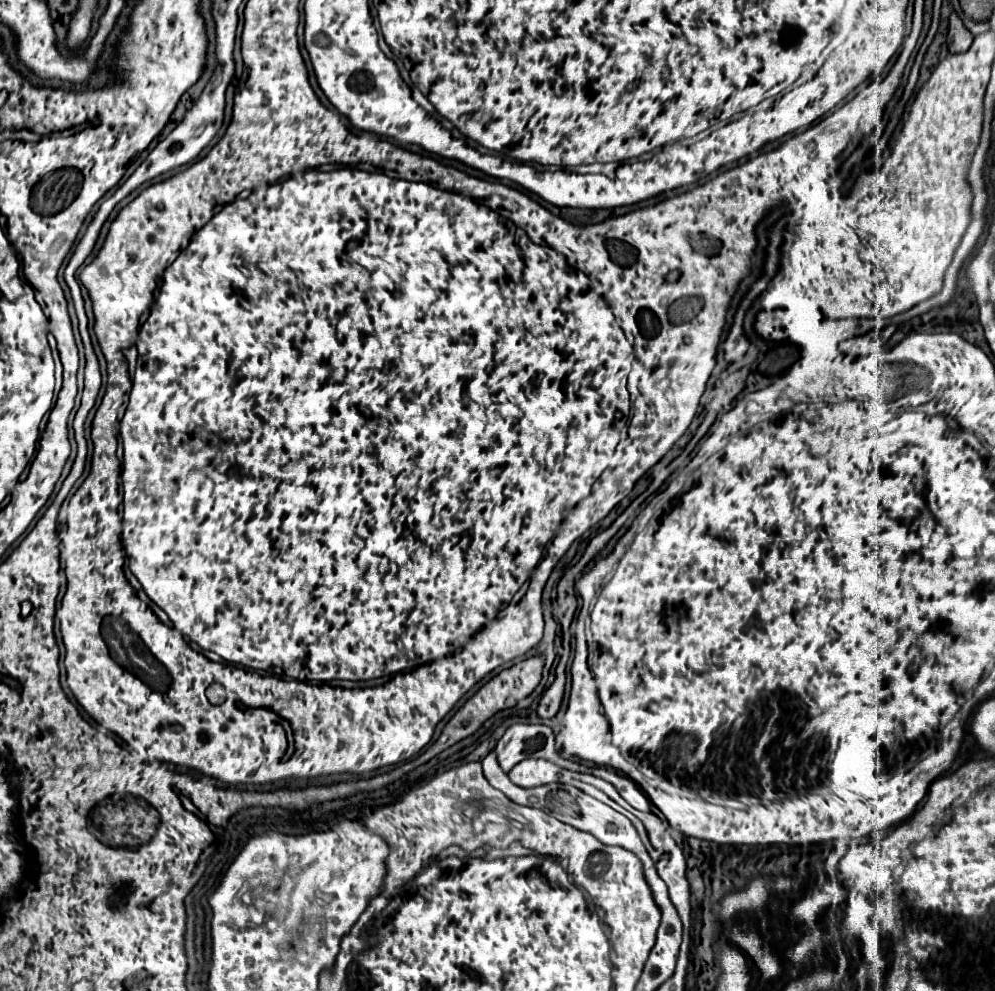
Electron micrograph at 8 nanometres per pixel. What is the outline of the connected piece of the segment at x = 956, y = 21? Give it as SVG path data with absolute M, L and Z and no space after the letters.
M953 11L951 17L949 17L949 33L947 33L949 51L959 53L963 49L969 49L971 41L973 41L973 33L969 33L969 29L963 25L959 15Z

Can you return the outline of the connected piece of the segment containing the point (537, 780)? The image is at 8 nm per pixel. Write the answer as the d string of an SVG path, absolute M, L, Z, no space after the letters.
M525 759L509 771L509 779L519 787L537 787L549 781L557 781L559 777L553 777L553 779L549 777L547 773L549 767L553 765L551 763L545 765L543 759Z

